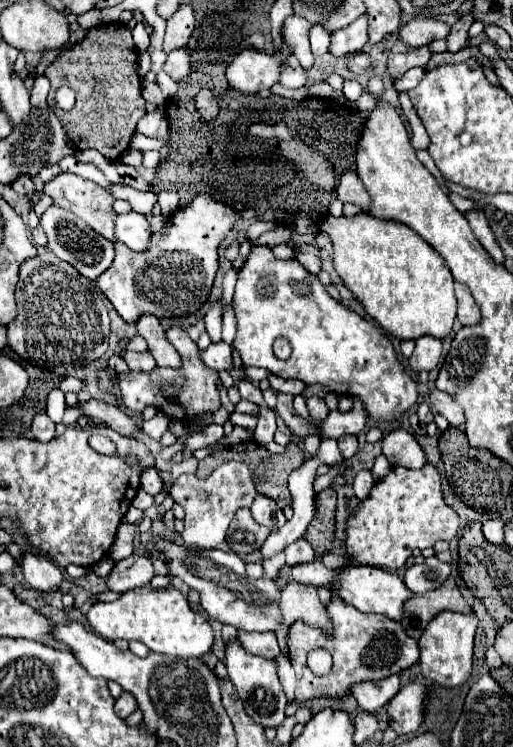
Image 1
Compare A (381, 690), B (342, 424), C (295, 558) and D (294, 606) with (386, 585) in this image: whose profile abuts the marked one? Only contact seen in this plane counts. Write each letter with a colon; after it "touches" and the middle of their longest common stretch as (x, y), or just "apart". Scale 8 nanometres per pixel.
A: apart
B: apart
C: touches (303, 562)
D: touches (302, 584)

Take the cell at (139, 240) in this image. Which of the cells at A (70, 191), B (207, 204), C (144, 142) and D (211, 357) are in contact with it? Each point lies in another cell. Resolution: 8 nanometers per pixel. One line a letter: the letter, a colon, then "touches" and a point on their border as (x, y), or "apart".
A: touches (114, 229)
B: touches (133, 249)
C: apart
D: apart

